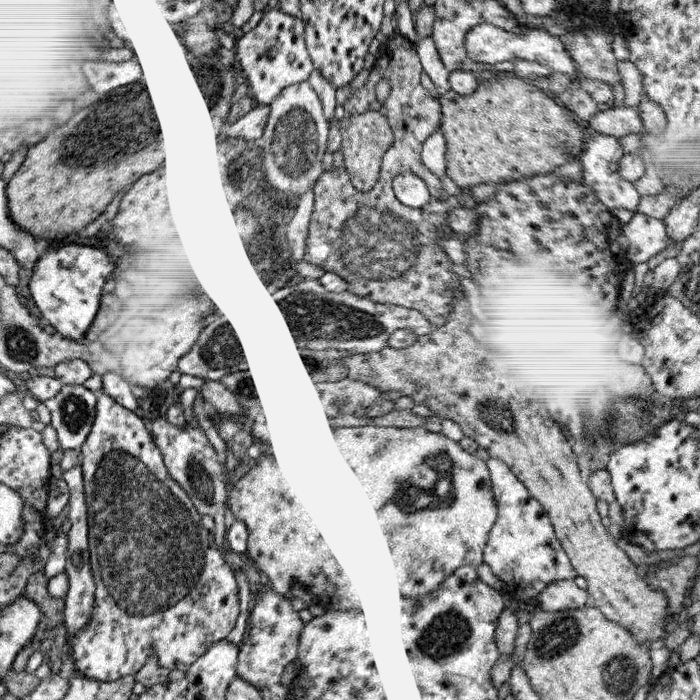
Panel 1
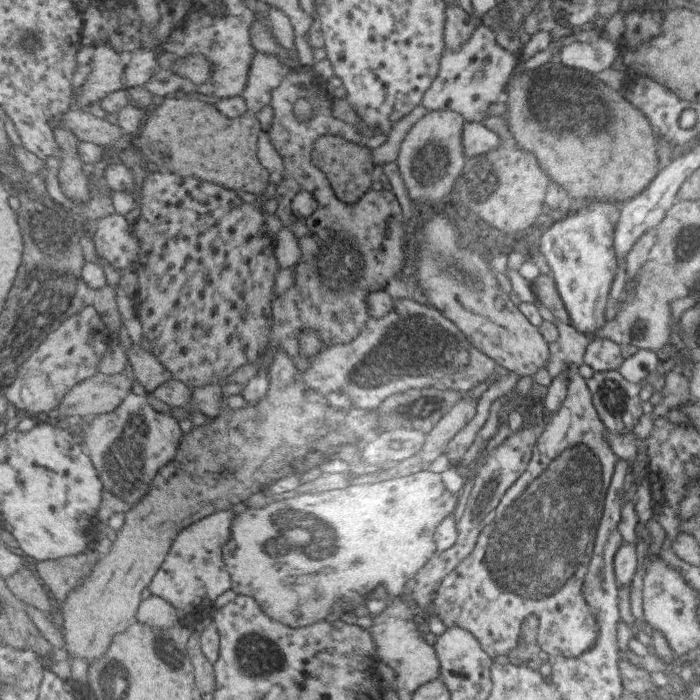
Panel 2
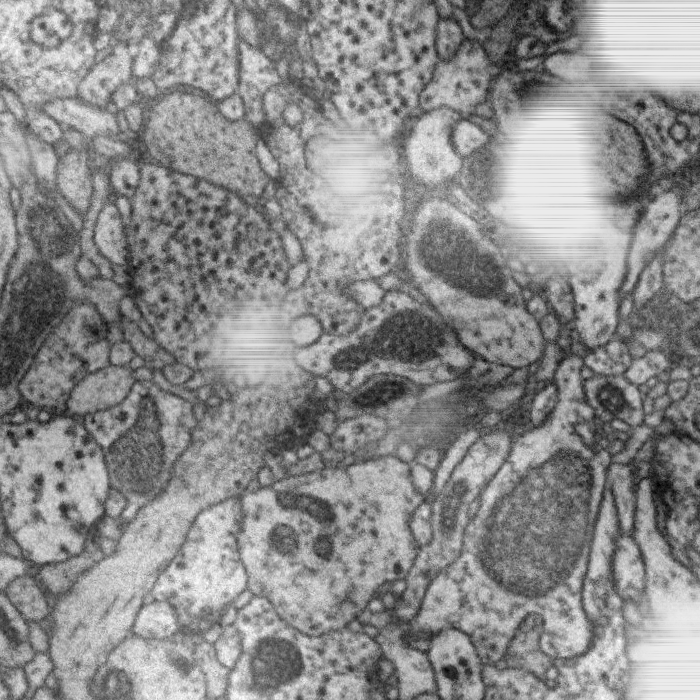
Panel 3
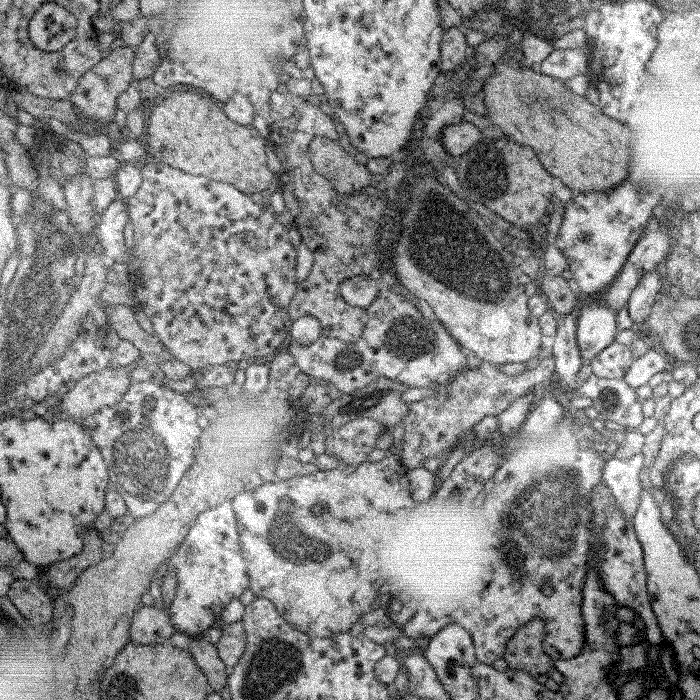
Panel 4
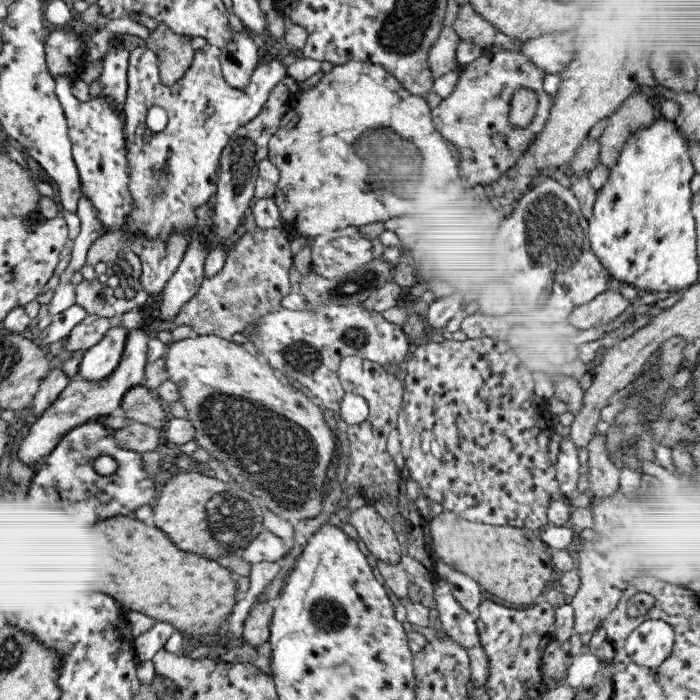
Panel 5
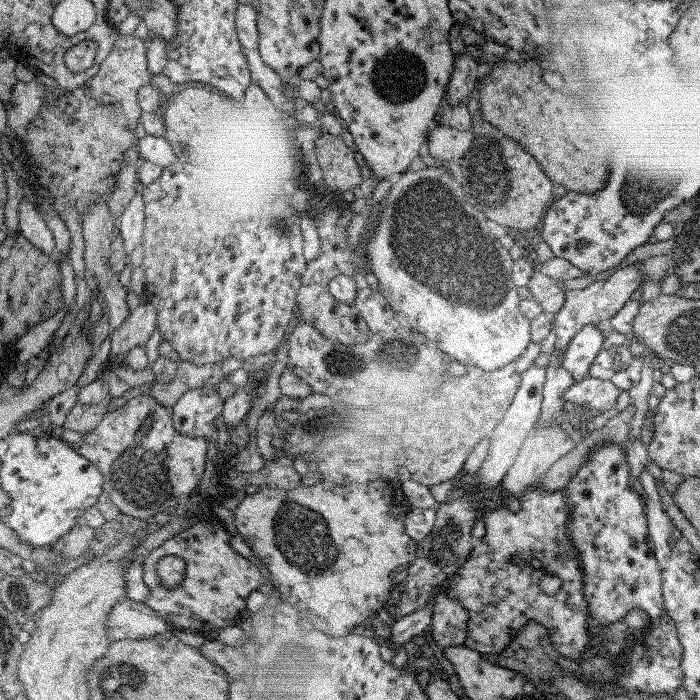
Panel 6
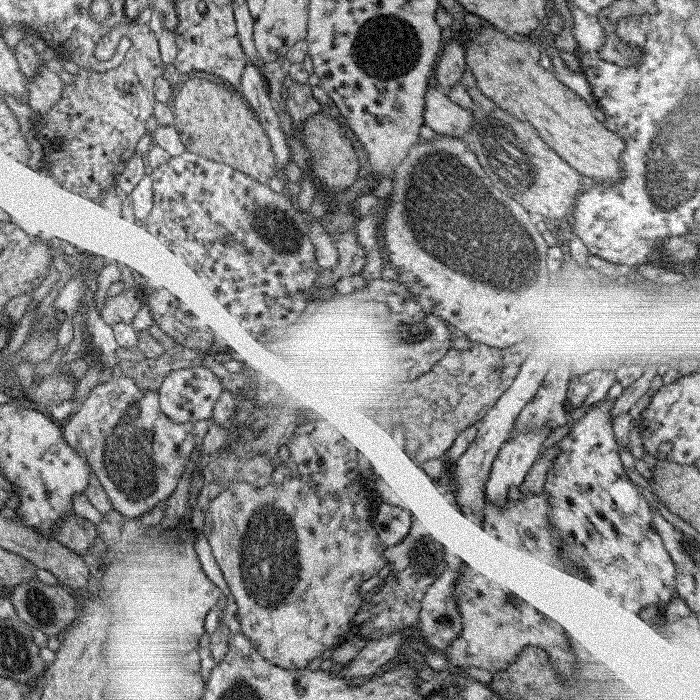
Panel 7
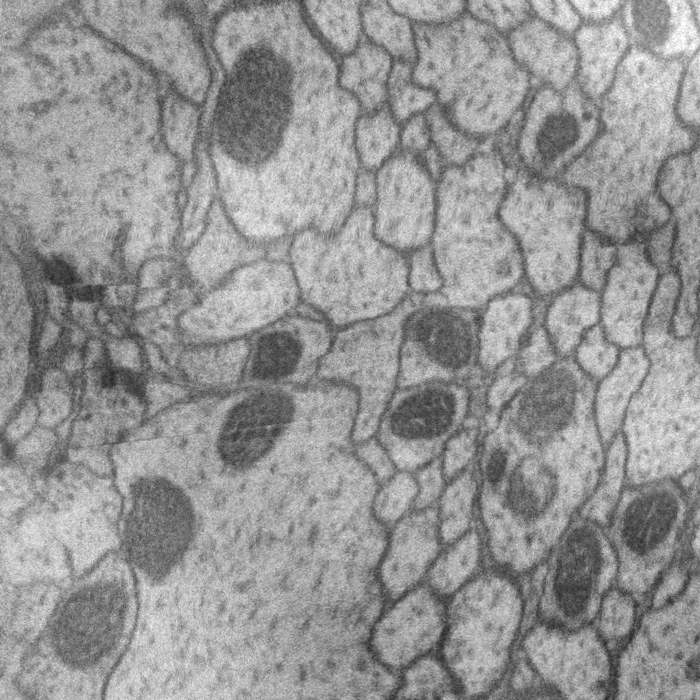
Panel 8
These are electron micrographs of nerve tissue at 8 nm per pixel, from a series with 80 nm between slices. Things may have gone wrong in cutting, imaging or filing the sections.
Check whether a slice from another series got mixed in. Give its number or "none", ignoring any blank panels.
8

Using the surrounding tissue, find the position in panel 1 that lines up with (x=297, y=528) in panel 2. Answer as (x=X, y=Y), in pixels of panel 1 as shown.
(x=429, y=473)

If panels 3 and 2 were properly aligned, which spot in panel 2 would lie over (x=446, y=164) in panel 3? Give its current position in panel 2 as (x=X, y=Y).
(x=445, y=165)

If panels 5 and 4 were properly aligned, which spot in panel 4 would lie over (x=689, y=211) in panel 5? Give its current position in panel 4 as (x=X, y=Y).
(x=9, y=487)

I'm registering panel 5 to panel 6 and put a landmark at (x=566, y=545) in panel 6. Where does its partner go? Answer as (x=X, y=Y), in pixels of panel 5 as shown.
(x=142, y=155)

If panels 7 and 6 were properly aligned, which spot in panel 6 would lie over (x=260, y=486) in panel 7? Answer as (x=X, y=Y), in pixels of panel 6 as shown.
(x=286, y=491)

